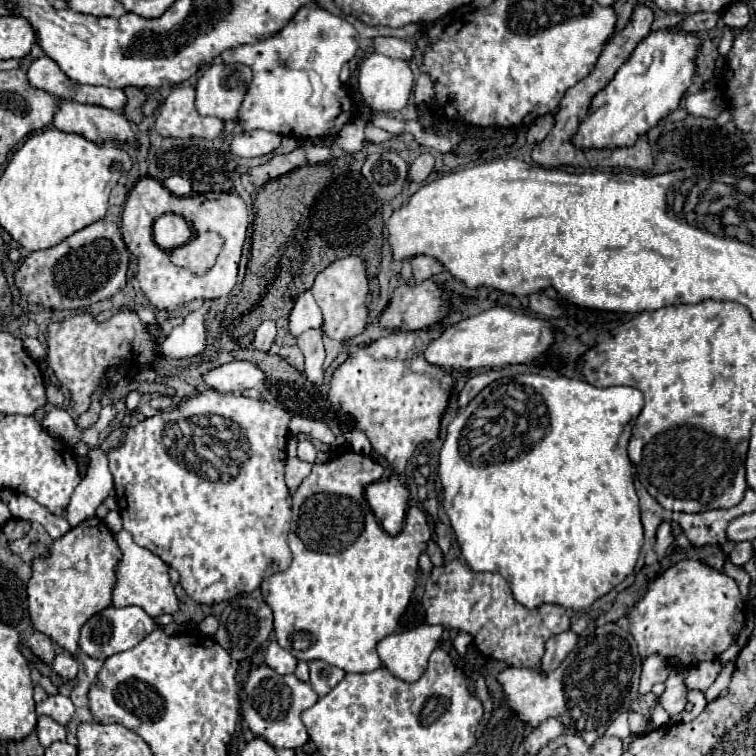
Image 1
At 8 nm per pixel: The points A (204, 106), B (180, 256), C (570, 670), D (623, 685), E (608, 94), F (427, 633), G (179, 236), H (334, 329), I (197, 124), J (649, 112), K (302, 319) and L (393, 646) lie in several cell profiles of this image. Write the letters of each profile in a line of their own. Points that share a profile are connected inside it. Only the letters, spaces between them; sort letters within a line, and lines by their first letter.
A
B
C D
E J
F L
G
H
I
K

